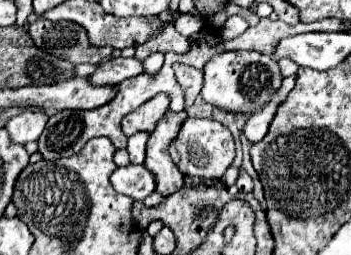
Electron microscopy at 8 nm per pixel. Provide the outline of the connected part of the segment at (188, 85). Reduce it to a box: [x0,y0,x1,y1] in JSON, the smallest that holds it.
[177,69,203,106]

